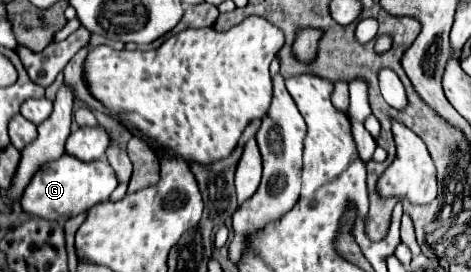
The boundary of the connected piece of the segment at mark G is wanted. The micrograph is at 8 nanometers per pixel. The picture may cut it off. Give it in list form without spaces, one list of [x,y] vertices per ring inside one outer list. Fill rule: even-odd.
[[[61,155],[55,161],[45,163],[27,185],[21,207],[31,217],[41,217],[49,221],[61,221],[65,223],[71,217],[77,217],[79,213],[85,213],[93,205],[107,201],[113,189],[117,187],[117,177],[111,165],[105,159],[95,159],[89,163],[83,163],[71,155]]]

